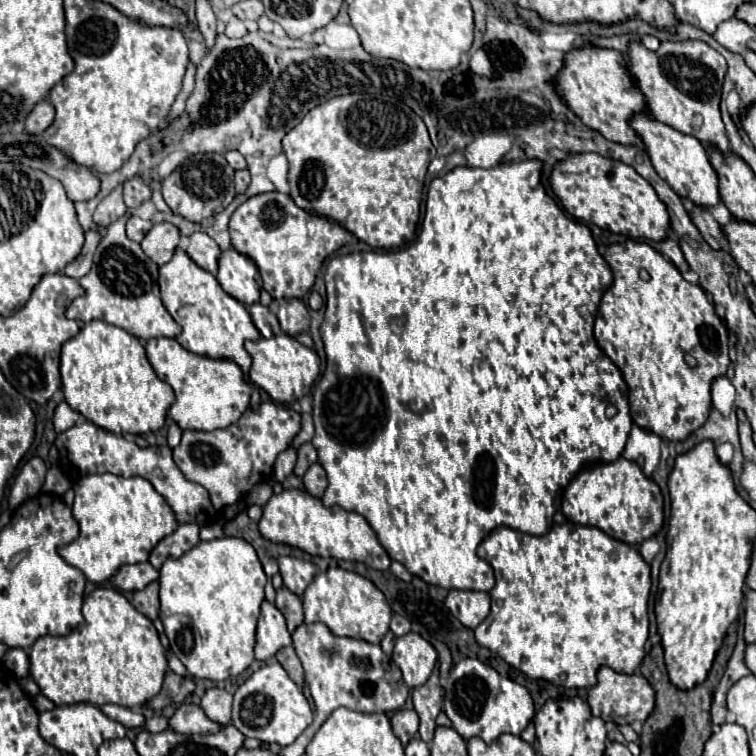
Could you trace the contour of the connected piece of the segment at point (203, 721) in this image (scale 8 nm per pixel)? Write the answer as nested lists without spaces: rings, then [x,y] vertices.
[[[181,704],[177,712],[169,720],[171,730],[179,734],[215,734],[223,730],[223,724],[211,722],[201,706],[195,704]]]

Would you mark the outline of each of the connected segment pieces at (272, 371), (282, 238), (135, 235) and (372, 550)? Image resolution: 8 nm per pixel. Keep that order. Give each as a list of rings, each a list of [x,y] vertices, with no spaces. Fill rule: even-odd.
[[[279,334],[275,338],[259,338],[259,340],[247,340],[245,350],[251,354],[253,364],[249,370],[249,378],[263,388],[275,402],[289,404],[293,400],[299,400],[317,380],[321,372],[321,362],[315,350],[303,346],[293,336]]]
[[[265,192],[243,202],[231,216],[229,234],[231,246],[257,264],[271,298],[303,298],[315,284],[323,260],[353,238],[341,224],[301,210],[291,196],[279,192]]]
[[[131,216],[131,218],[127,220],[127,236],[129,236],[131,240],[135,240],[135,242],[141,242],[143,236],[147,234],[147,230],[149,230],[151,226],[153,226],[151,220],[143,220],[143,218],[139,218],[139,216]]]
[[[283,490],[281,494],[273,494],[263,506],[259,532],[271,542],[299,546],[313,556],[331,556],[339,560],[363,562],[375,570],[389,570],[391,566],[391,558],[379,544],[375,530],[361,514],[347,512],[341,506],[325,508],[319,498],[303,490]]]

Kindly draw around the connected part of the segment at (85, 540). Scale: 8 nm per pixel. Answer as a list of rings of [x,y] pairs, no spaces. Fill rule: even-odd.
[[[93,474],[85,476],[75,486],[73,516],[79,522],[81,534],[69,546],[59,548],[59,554],[75,568],[79,568],[89,582],[101,584],[127,564],[131,552],[131,564],[145,562],[159,540],[169,536],[179,524],[169,504],[155,492],[151,482],[141,476],[115,476]]]

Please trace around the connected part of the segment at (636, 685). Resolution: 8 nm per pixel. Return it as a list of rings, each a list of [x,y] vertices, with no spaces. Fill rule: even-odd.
[[[601,666],[597,674],[597,684],[589,690],[587,698],[593,716],[603,718],[605,722],[615,722],[617,726],[631,724],[635,720],[645,722],[655,710],[655,690],[641,674],[619,674],[609,666]]]

